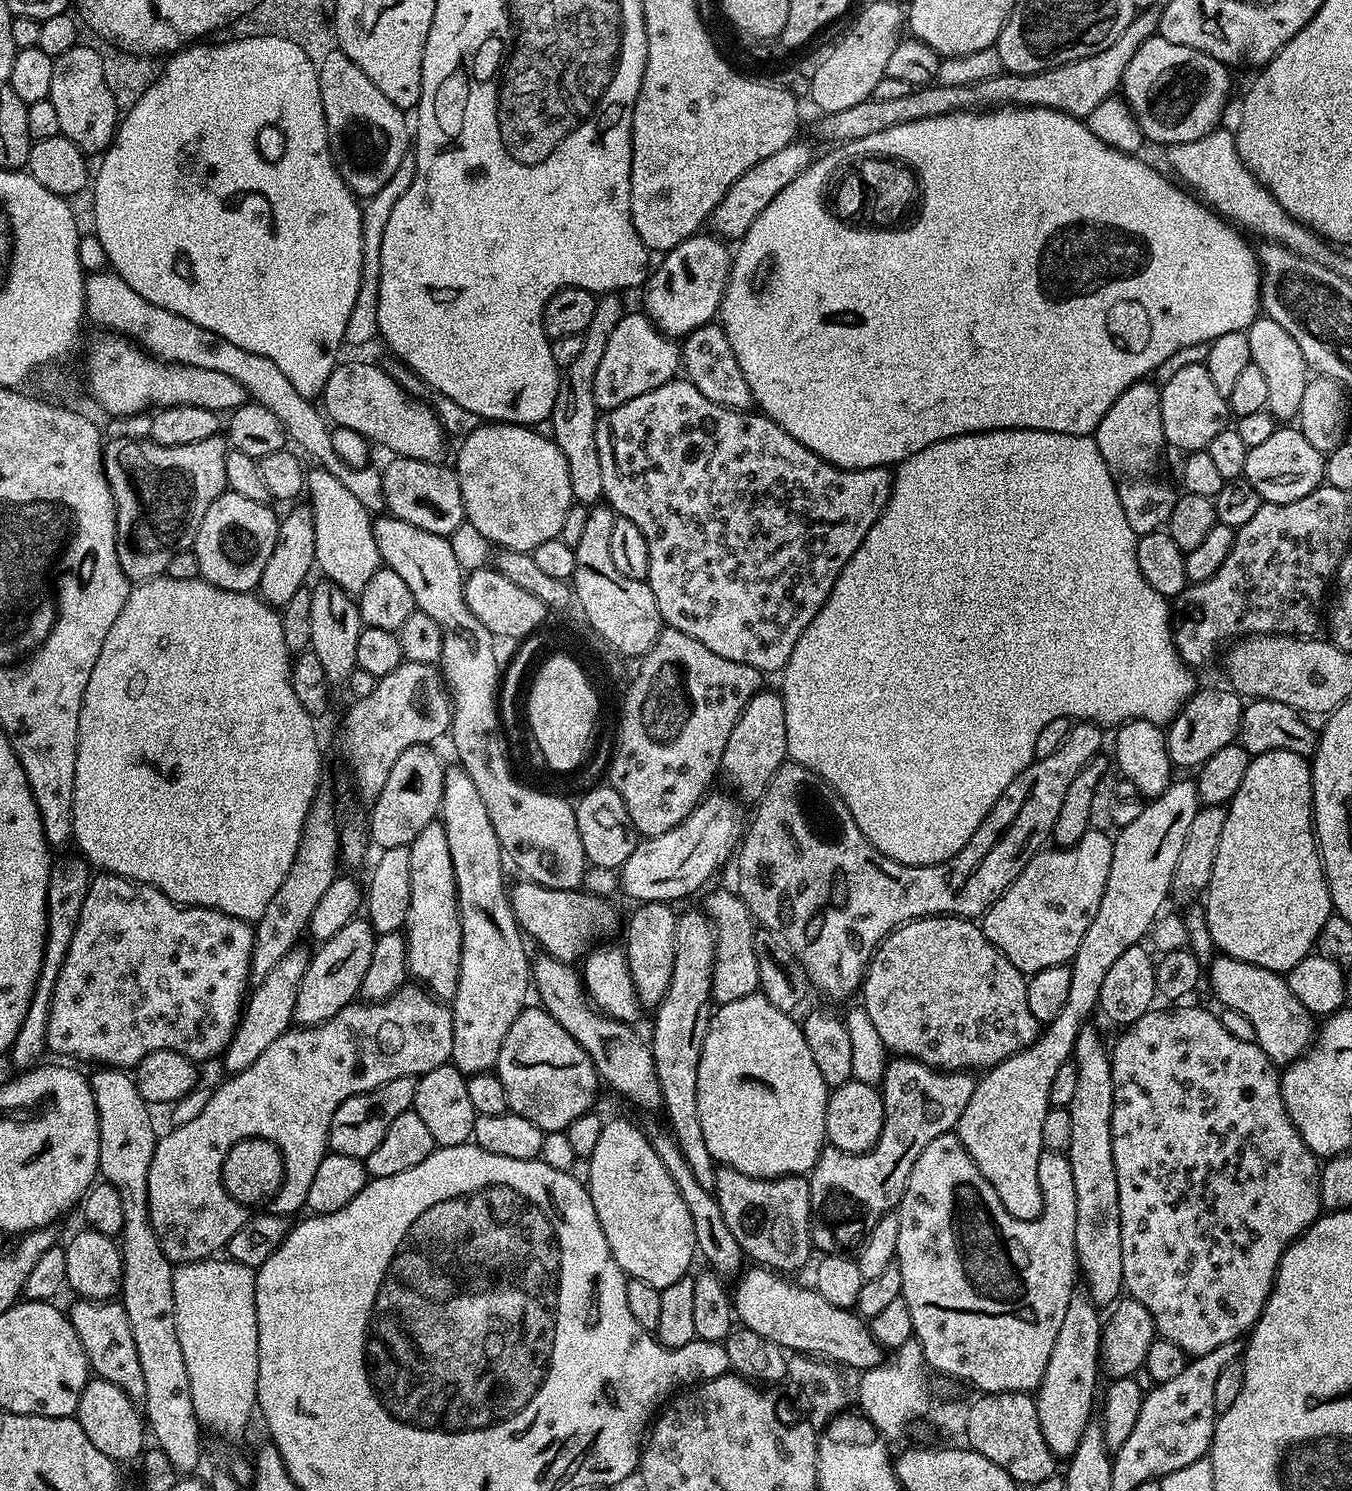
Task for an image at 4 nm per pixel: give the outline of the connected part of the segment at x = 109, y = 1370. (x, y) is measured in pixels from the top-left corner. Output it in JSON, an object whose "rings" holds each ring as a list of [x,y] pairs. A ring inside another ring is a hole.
{"rings":[[[79,1299],[68,1310],[68,1317],[82,1342],[82,1350],[88,1359],[88,1367],[99,1379],[114,1382],[133,1402],[142,1402],[146,1398],[146,1381],[142,1374],[142,1365],[138,1363],[138,1346],[134,1346],[134,1334],[131,1333],[129,1315],[123,1303],[116,1300],[92,1302]]]}

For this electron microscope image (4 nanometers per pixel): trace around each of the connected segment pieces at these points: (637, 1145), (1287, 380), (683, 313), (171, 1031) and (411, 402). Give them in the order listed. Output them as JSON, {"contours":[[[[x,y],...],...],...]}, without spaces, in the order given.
{"contours":[[[[609,1119],[598,1138],[598,1146],[594,1146],[591,1156],[587,1157],[590,1162],[590,1178],[586,1187],[594,1202],[602,1234],[606,1234],[610,1254],[614,1254],[614,1262],[618,1262],[625,1276],[650,1282],[650,1286],[661,1289],[689,1275],[688,1267],[691,1266],[692,1259],[697,1259],[698,1251],[690,1211],[687,1210],[674,1179],[662,1164],[662,1159],[655,1153],[649,1137],[647,1131],[644,1133],[638,1125],[631,1124],[628,1120]]],[[[1263,314],[1257,316],[1246,331],[1250,342],[1251,364],[1260,367],[1262,374],[1266,374],[1267,411],[1272,413],[1273,420],[1277,422],[1295,421],[1299,407],[1302,406],[1302,394],[1310,379],[1310,365],[1298,347],[1298,342],[1294,342],[1294,338],[1286,334],[1286,329],[1274,322],[1274,318]]],[[[704,235],[686,238],[663,253],[661,260],[664,261],[651,269],[643,285],[643,311],[656,329],[669,338],[683,338],[703,324],[711,324],[717,319],[734,252],[719,235]]],[[[101,871],[93,875],[92,890],[86,894],[86,902],[82,902],[78,930],[74,930],[74,942],[70,942],[68,951],[70,959],[62,962],[58,982],[54,986],[54,998],[50,1002],[50,1018],[46,1026],[47,1051],[57,1052],[60,1055],[57,1057],[60,1058],[73,1056],[76,1060],[93,1060],[93,1065],[96,1066],[125,1070],[135,1069],[142,1058],[158,1050],[177,1052],[193,1062],[208,1060],[211,1056],[219,1057],[234,1034],[236,1024],[240,1021],[240,1014],[244,1010],[246,997],[250,992],[248,971],[254,946],[253,931],[253,925],[249,921],[239,920],[230,914],[219,912],[217,908],[193,908],[178,904],[148,884],[139,884],[137,880],[127,880],[125,876],[115,876],[112,872]]],[[[368,362],[339,363],[322,393],[323,411],[337,426],[356,430],[371,443],[388,448],[397,457],[410,457],[432,464],[443,463],[446,444],[439,418],[424,403],[408,396],[380,367]]]]}

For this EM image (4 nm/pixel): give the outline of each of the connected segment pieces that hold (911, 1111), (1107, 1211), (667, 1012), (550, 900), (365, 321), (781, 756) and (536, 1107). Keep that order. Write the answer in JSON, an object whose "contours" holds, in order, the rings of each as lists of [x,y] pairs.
{"contours":[[[[892,1058],[887,1061],[882,1081],[884,1097],[884,1125],[878,1142],[870,1152],[843,1152],[831,1146],[825,1147],[818,1162],[807,1173],[810,1186],[810,1214],[812,1215],[812,1247],[820,1254],[844,1254],[847,1248],[863,1245],[868,1232],[883,1216],[889,1215],[899,1205],[910,1178],[918,1154],[942,1134],[955,1129],[970,1094],[974,1094],[977,1077],[963,1072],[946,1072],[927,1068],[922,1062],[907,1058]]],[[[1093,1026],[1081,1027],[1078,1038],[1074,1042],[1072,1051],[1072,1060],[1076,1065],[1076,1077],[1078,1078],[1078,1087],[1074,1089],[1074,1098],[1068,1103],[1067,1109],[1070,1114],[1070,1122],[1074,1125],[1070,1130],[1070,1146],[1067,1150],[1068,1161],[1070,1162],[1070,1171],[1074,1173],[1074,1195],[1078,1198],[1078,1218],[1074,1226],[1074,1238],[1076,1239],[1076,1262],[1079,1271],[1082,1273],[1082,1280],[1086,1285],[1086,1291],[1092,1297],[1092,1301],[1098,1306],[1115,1305],[1116,1301],[1121,1299],[1124,1279],[1122,1278],[1122,1226],[1120,1225],[1120,1211],[1118,1210],[1118,1174],[1114,1174],[1114,1150],[1112,1149],[1112,1135],[1110,1126],[1112,1125],[1112,1115],[1114,1114],[1114,1078],[1112,1077],[1112,1057],[1110,1055],[1109,1045],[1104,1045],[1104,1040],[1100,1037],[1100,1032]]],[[[703,911],[677,915],[674,974],[662,1002],[654,1009],[656,1025],[650,1035],[650,1047],[662,1090],[663,1115],[668,1115],[667,1127],[680,1147],[682,1157],[694,1172],[699,1185],[715,1193],[716,1169],[710,1150],[702,1138],[702,1122],[698,1118],[698,1062],[702,1058],[702,1042],[706,1038],[712,995],[712,963],[716,961],[716,929]]],[[[527,878],[517,881],[510,888],[512,913],[521,933],[531,943],[533,940],[541,953],[553,956],[556,960],[576,962],[593,945],[608,938],[603,936],[610,935],[616,928],[616,912],[608,905],[611,903],[607,899],[590,896],[583,890],[554,890]]],[[[409,150],[398,162],[398,170],[394,170],[394,175],[390,177],[390,182],[378,190],[378,194],[367,197],[362,211],[362,266],[364,267],[364,281],[358,292],[358,302],[354,302],[354,310],[350,312],[350,322],[346,322],[346,334],[344,344],[360,348],[363,344],[368,344],[373,339],[377,339],[380,327],[378,326],[378,282],[380,281],[380,251],[382,250],[382,233],[386,230],[386,222],[390,222],[390,214],[394,210],[398,198],[410,190],[410,182],[414,182],[416,173],[416,154]]],[[[779,691],[756,692],[742,710],[734,730],[730,730],[730,738],[726,738],[726,750],[722,750],[720,759],[720,772],[728,779],[727,787],[741,801],[756,802],[768,789],[770,778],[774,778],[776,771],[787,760],[786,706],[783,695]]],[[[526,1006],[514,1018],[494,1071],[506,1086],[509,1109],[530,1118],[544,1133],[563,1132],[574,1118],[593,1111],[598,1084],[594,1062],[545,1008]]]]}

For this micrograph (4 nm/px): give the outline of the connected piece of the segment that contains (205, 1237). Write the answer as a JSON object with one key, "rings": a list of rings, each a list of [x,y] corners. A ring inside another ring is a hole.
{"rings":[[[402,987],[393,996],[377,1004],[371,1002],[353,1002],[347,1004],[345,1008],[338,1010],[338,1014],[334,1014],[334,1018],[330,1018],[326,1022],[315,1026],[293,1026],[289,1028],[288,1032],[282,1034],[282,1038],[277,1038],[247,1070],[233,1072],[227,1078],[224,1078],[228,1080],[222,1081],[218,1086],[215,1085],[212,1088],[210,1102],[206,1102],[202,1114],[198,1114],[198,1118],[193,1118],[193,1120],[185,1124],[175,1125],[171,1129],[173,1132],[168,1132],[165,1136],[163,1133],[157,1139],[154,1158],[150,1162],[150,1178],[148,1179],[148,1217],[152,1223],[154,1234],[160,1243],[161,1250],[166,1254],[166,1258],[172,1261],[173,1265],[179,1266],[189,1264],[195,1260],[206,1260],[215,1257],[219,1253],[216,1252],[219,1248],[220,1251],[227,1249],[230,1238],[234,1238],[234,1234],[238,1234],[240,1227],[247,1222],[249,1213],[246,1211],[245,1205],[240,1204],[232,1198],[223,1188],[223,1162],[236,1143],[242,1142],[243,1139],[260,1137],[277,1145],[281,1152],[281,1158],[284,1159],[284,1180],[281,1187],[277,1190],[276,1195],[267,1201],[266,1208],[267,1211],[273,1212],[276,1216],[291,1217],[291,1212],[296,1212],[299,1208],[303,1209],[307,1205],[308,1195],[310,1194],[310,1181],[314,1178],[314,1173],[318,1170],[318,1165],[321,1164],[322,1158],[327,1156],[330,1151],[328,1146],[330,1122],[334,1118],[338,1106],[342,1106],[342,1102],[346,1102],[346,1098],[357,1096],[363,1092],[369,1092],[386,1082],[394,1082],[394,1078],[406,1078],[407,1076],[419,1078],[430,1070],[434,1070],[438,1066],[451,1061],[452,1047],[454,1046],[452,1009],[447,1003],[441,1002],[423,987],[415,987]]]}

